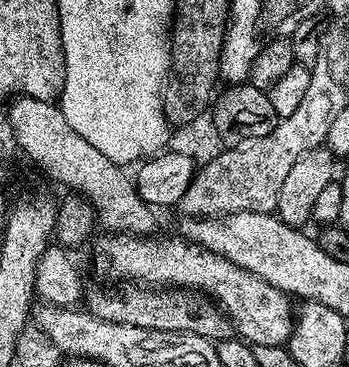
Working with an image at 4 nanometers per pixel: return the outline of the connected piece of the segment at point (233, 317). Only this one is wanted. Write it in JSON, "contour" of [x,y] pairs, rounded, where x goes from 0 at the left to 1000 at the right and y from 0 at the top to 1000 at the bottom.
{"contour":[[[370,635],[289,640],[289,651],[275,651],[261,673],[264,728],[292,757],[387,766],[427,785],[524,787],[553,798],[587,793],[596,801],[587,807],[628,828],[653,861],[673,891],[673,910],[722,946],[808,946],[834,918],[840,817],[808,787],[751,766],[751,755],[670,722],[670,711],[524,646],[458,654]]]}

